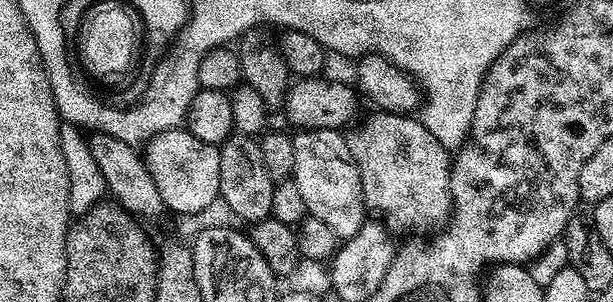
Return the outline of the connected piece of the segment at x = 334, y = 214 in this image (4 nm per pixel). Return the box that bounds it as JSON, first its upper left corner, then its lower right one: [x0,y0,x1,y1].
[291,128,366,239]

